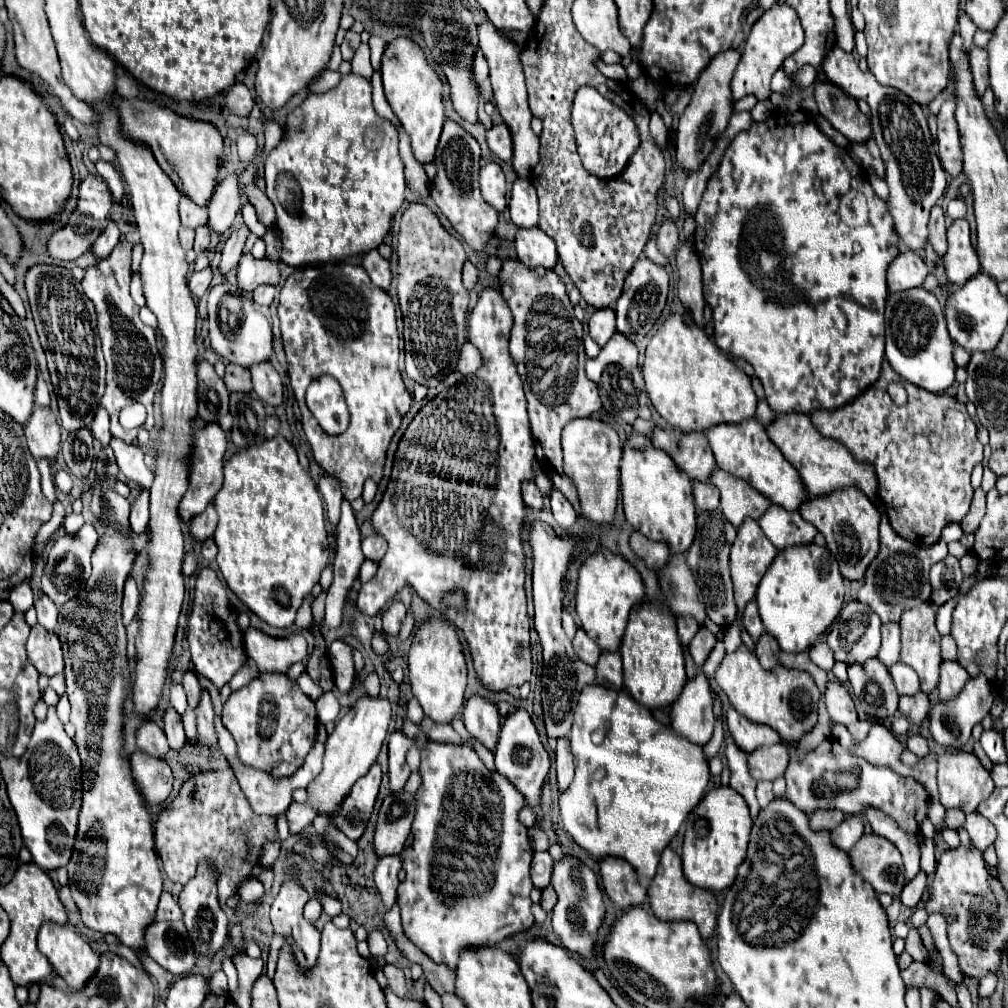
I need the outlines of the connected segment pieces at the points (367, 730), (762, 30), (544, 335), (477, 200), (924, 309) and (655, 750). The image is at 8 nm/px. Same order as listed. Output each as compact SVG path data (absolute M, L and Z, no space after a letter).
M369 695L359 697L357 703L341 717L335 731L329 735L325 743L323 771L307 787L309 801L317 805L319 813L325 813L329 817L335 811L335 807L343 801L347 791L351 791L353 783L369 771L387 737L389 721L391 721L391 701L387 697L369 697Z
M773 5L769 11L765 11L757 23L751 27L751 33L747 37L747 41L743 43L743 53L741 53L741 61L735 69L735 75L733 75L733 83L731 83L731 89L733 89L733 99L741 99L745 95L755 95L759 101L765 101L769 99L769 95L773 93L769 83L771 83L771 77L777 69L781 69L783 61L793 55L805 41L805 33L803 33L803 27L801 27L801 21L799 21L799 15L793 7L789 5Z
M505 257L503 267L499 273L501 281L501 295L505 297L507 305L511 307L515 325L511 329L511 357L515 361L517 373L523 381L525 387L525 397L527 397L527 411L529 411L529 423L533 431L533 441L535 441L535 457L539 459L545 475L551 479L555 489L565 491L565 497L573 503L573 507L579 511L579 503L575 503L575 487L571 487L571 481L567 479L563 471L563 449L561 449L561 431L563 427L579 417L593 417L595 413L601 411L601 399L597 385L587 379L585 375L585 349L583 349L583 325L575 319L573 315L573 305L569 301L565 283L555 271L549 269L529 269L525 267L519 259Z
M447 119L433 159L437 175L431 181L431 197L437 203L439 211L451 221L453 229L469 241L473 237L489 237L497 225L497 211L481 197L479 191L479 159L481 149L477 139L461 125Z
M915 287L889 295L885 307L885 357L901 379L931 393L943 393L955 381L953 345L943 307L933 293Z
M587 685L579 693L577 707L573 711L573 729L571 729L571 749L575 761L587 771L595 773L599 767L605 767L605 777L601 781L589 781L589 819L591 819L591 839L579 846L593 859L601 859L605 855L615 855L627 859L635 871L639 871L639 883L645 887L657 873L659 857L671 839L679 833L689 811L701 801L707 783L709 783L709 761L703 753L701 745L693 745L665 727L657 723L649 709L635 703L629 693Z

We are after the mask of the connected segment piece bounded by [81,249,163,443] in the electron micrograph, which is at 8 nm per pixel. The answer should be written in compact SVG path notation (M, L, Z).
M113 249L105 259L99 259L91 267L85 269L83 275L83 291L89 299L93 299L97 309L97 329L107 361L107 391L101 399L101 407L107 409L111 417L111 435L123 439L125 443L133 443L137 439L137 431L127 431L119 423L119 411L123 405L131 405L135 401L143 403L147 411L153 411L153 397L159 389L163 375L163 359L157 347L155 329L143 325L139 319L139 307L129 295L131 283L131 253L129 249Z

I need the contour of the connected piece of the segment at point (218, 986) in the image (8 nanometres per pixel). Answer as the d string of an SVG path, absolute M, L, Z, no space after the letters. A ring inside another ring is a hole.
M217 971L209 979L209 993L215 995L227 995L227 977L223 971Z

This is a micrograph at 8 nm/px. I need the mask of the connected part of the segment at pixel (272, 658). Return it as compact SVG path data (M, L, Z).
M249 627L243 633L243 647L247 657L253 659L261 671L285 673L289 665L305 661L309 657L309 645L303 633L293 633L289 637L271 637L255 627Z

